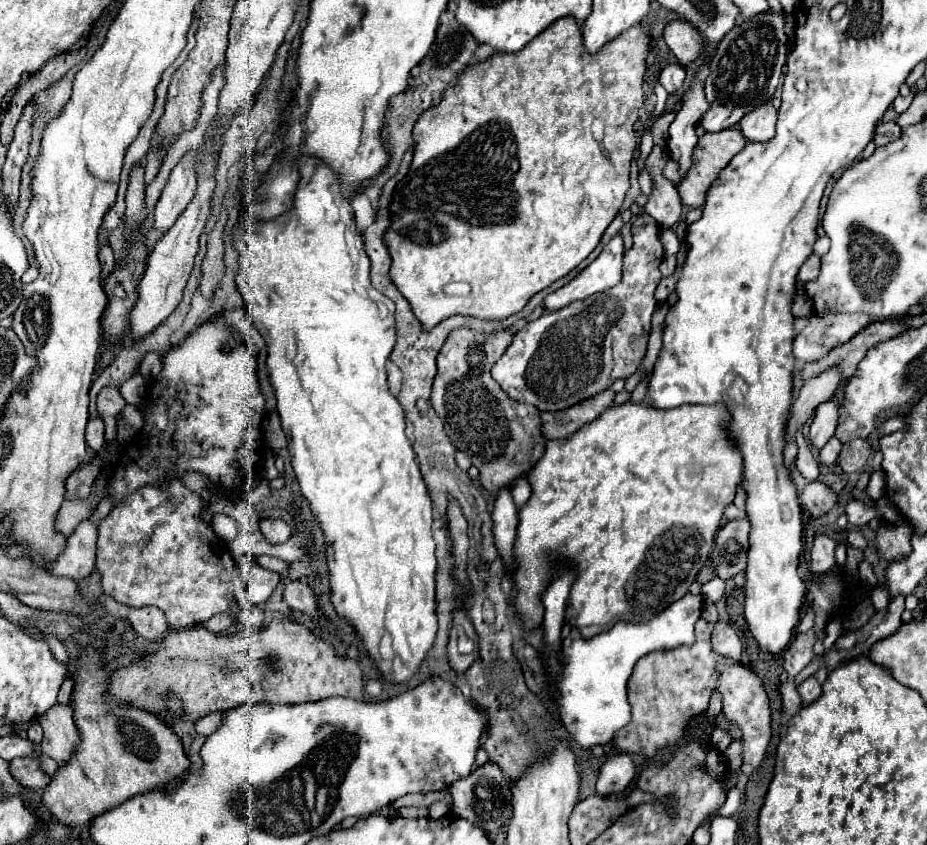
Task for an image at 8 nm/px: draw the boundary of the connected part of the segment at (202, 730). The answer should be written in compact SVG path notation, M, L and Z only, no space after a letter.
M217 711L211 713L195 723L195 731L197 734L208 736L212 734L220 726L224 712Z

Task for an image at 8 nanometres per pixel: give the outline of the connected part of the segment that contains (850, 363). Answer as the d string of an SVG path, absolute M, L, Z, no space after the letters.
M876 322L874 326L870 324L868 328L864 328L862 332L858 332L850 342L834 348L820 364L804 364L804 380L808 380L810 376L822 372L824 368L828 366L840 366L842 370L842 376L854 376L856 374L856 368L860 364L860 360L866 356L868 348L882 342L882 340L888 340L888 338L894 338L898 336L900 332L904 332L908 326L904 326L902 322Z

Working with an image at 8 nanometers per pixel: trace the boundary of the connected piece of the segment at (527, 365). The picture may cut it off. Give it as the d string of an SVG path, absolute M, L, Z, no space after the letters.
M646 212L636 216L636 220L632 222L632 236L634 236L634 246L624 252L622 280L614 288L608 288L590 298L572 302L554 314L542 314L538 320L524 324L524 328L516 332L512 344L492 368L492 378L502 386L504 392L508 392L512 400L534 404L538 410L552 410L552 412L566 410L574 404L580 404L596 396L598 392L614 384L614 378L612 378L612 370L616 366L614 354L626 356L626 350L630 346L624 346L624 344L640 344L642 362L644 362L644 356L648 350L650 320L652 320L654 310L658 308L654 290L662 279L659 266L664 259L664 254L662 254L664 250L660 242L660 224Z

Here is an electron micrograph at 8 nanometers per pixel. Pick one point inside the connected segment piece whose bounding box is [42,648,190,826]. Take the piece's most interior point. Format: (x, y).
(124, 752)

